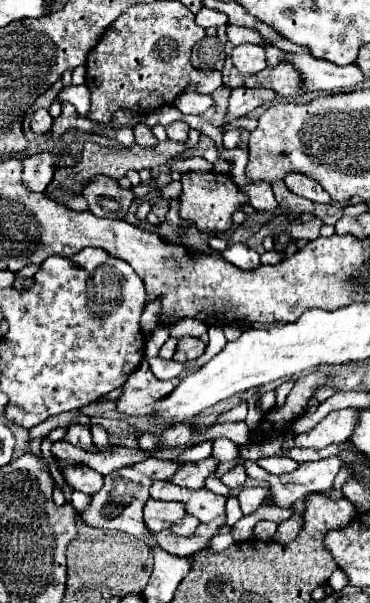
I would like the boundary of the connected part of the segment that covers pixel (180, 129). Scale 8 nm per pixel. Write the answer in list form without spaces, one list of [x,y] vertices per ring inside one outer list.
[[[173,122],[173,124],[165,126],[165,128],[167,128],[167,136],[171,140],[187,140],[187,134],[189,134],[187,122]]]

